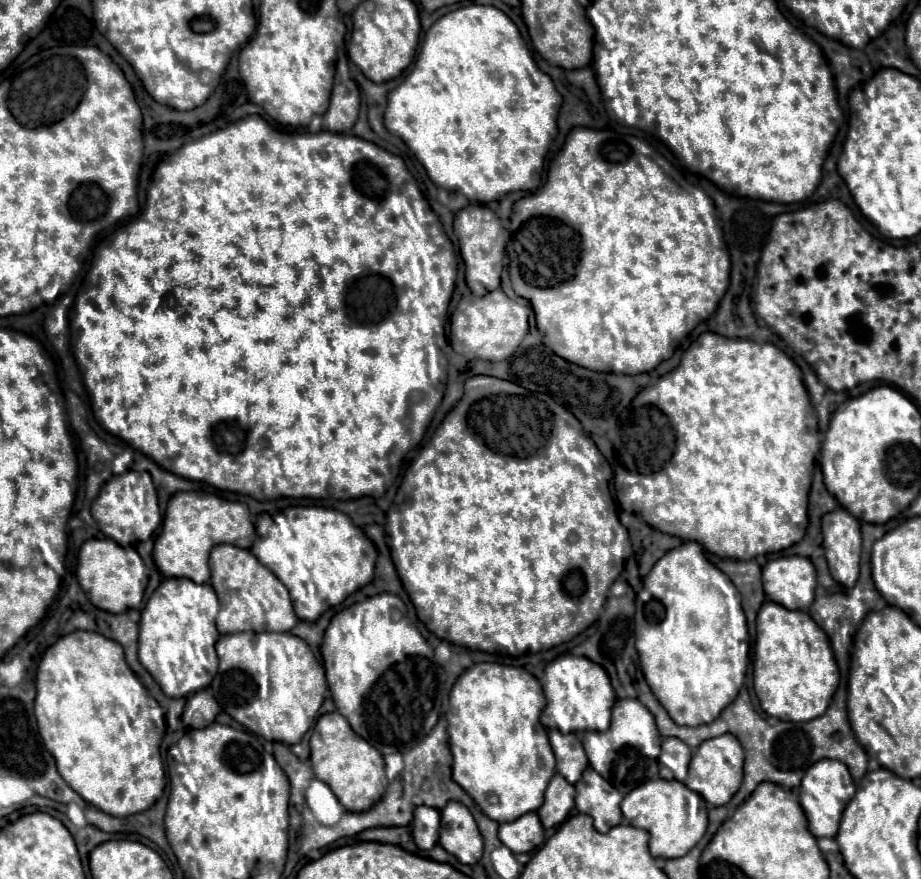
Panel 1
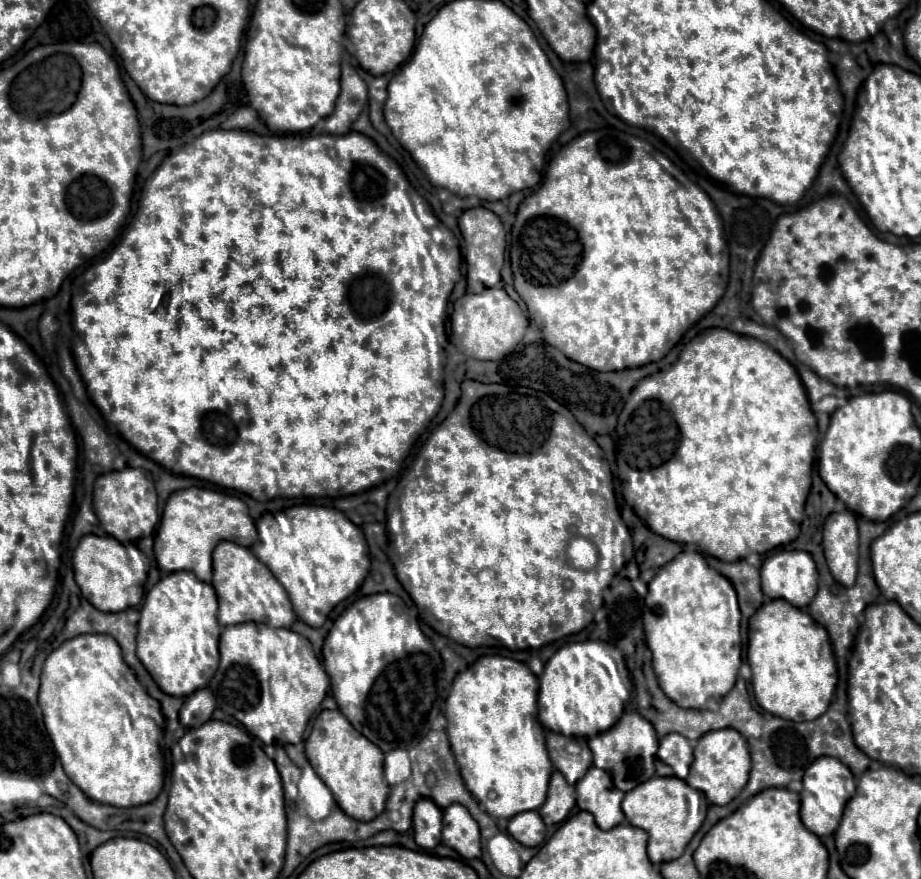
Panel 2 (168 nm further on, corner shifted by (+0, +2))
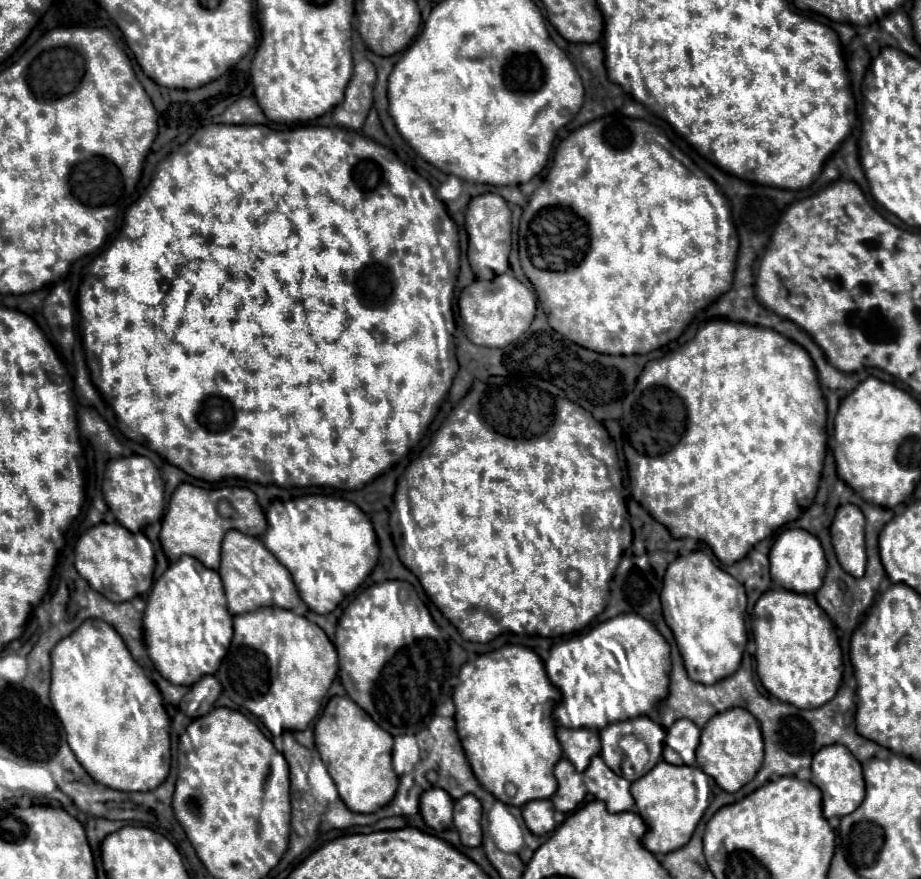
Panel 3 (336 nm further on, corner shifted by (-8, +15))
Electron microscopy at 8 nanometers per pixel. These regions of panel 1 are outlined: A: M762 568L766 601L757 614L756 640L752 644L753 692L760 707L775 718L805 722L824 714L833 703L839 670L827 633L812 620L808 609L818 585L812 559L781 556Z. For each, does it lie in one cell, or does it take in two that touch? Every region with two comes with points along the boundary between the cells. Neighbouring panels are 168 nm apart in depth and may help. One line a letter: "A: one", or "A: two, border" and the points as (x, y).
A: two, border (767, 600), (789, 609), (807, 611)

